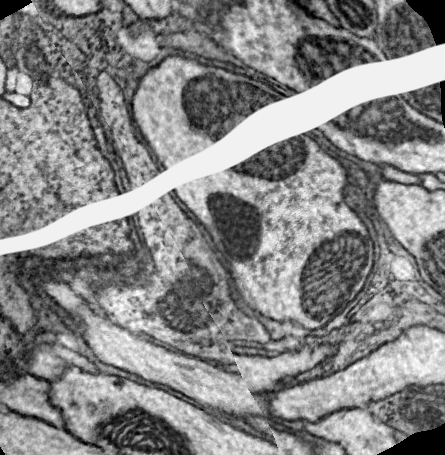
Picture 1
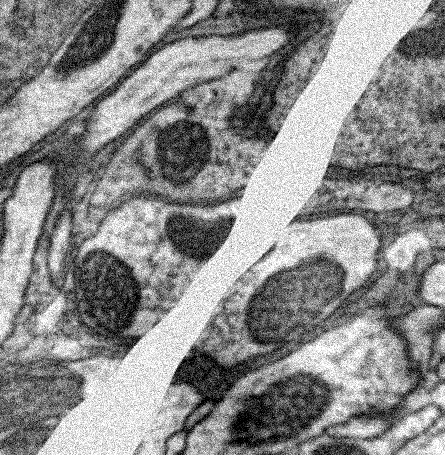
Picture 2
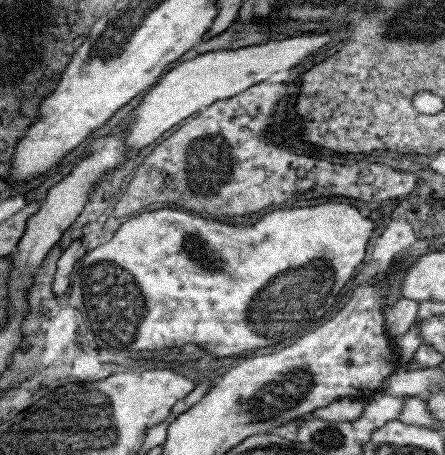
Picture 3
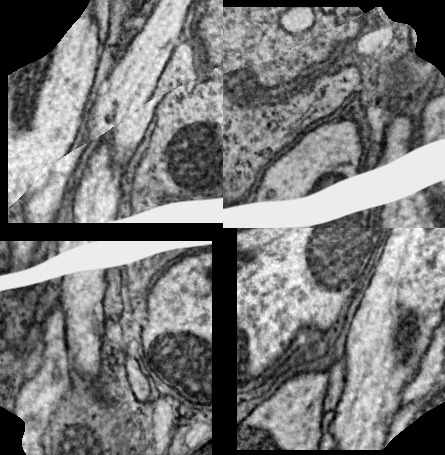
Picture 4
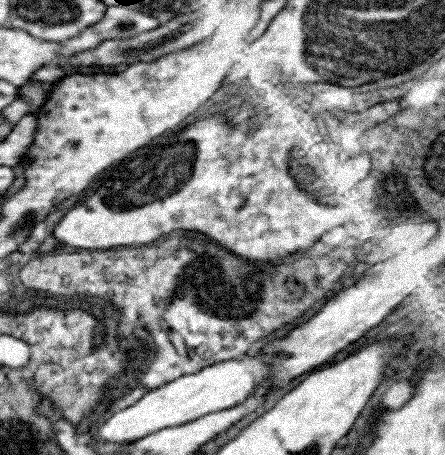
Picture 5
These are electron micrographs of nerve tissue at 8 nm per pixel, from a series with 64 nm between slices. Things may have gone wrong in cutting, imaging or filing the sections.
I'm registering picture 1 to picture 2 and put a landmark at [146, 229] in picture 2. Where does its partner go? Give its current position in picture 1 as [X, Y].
[262, 274]

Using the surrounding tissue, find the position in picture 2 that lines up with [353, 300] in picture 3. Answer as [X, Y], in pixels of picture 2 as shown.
[372, 307]

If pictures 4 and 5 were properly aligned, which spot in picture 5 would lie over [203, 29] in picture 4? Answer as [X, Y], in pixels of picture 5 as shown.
[131, 382]

